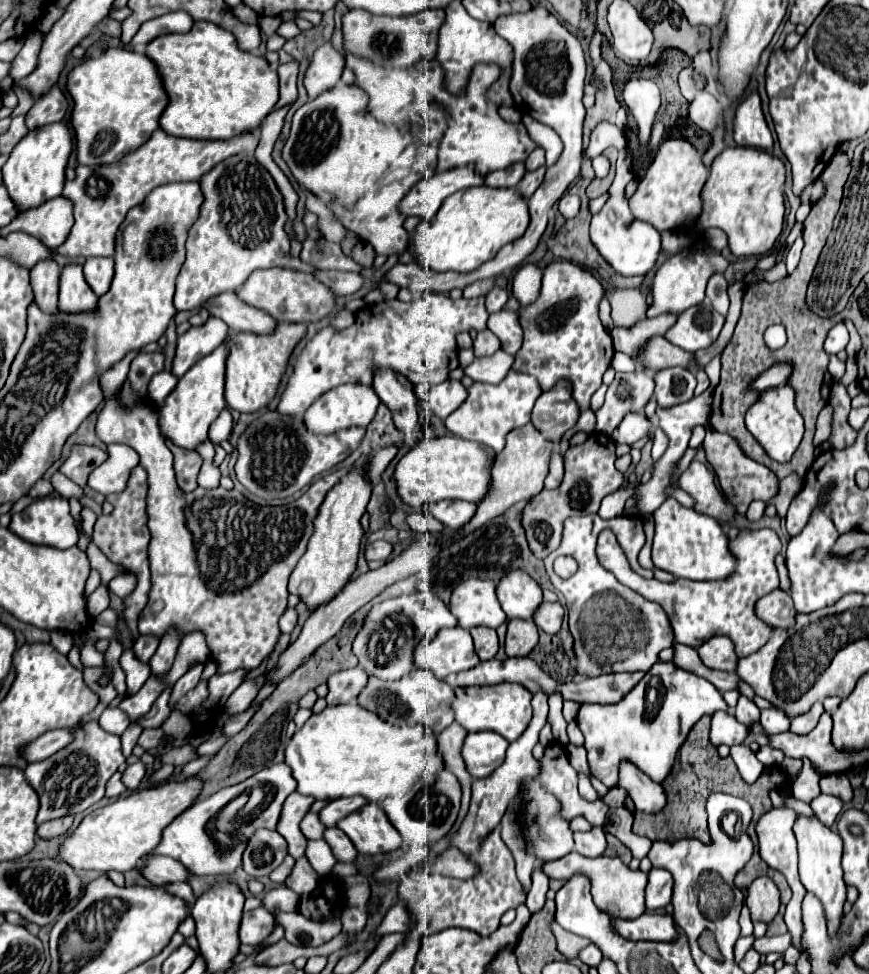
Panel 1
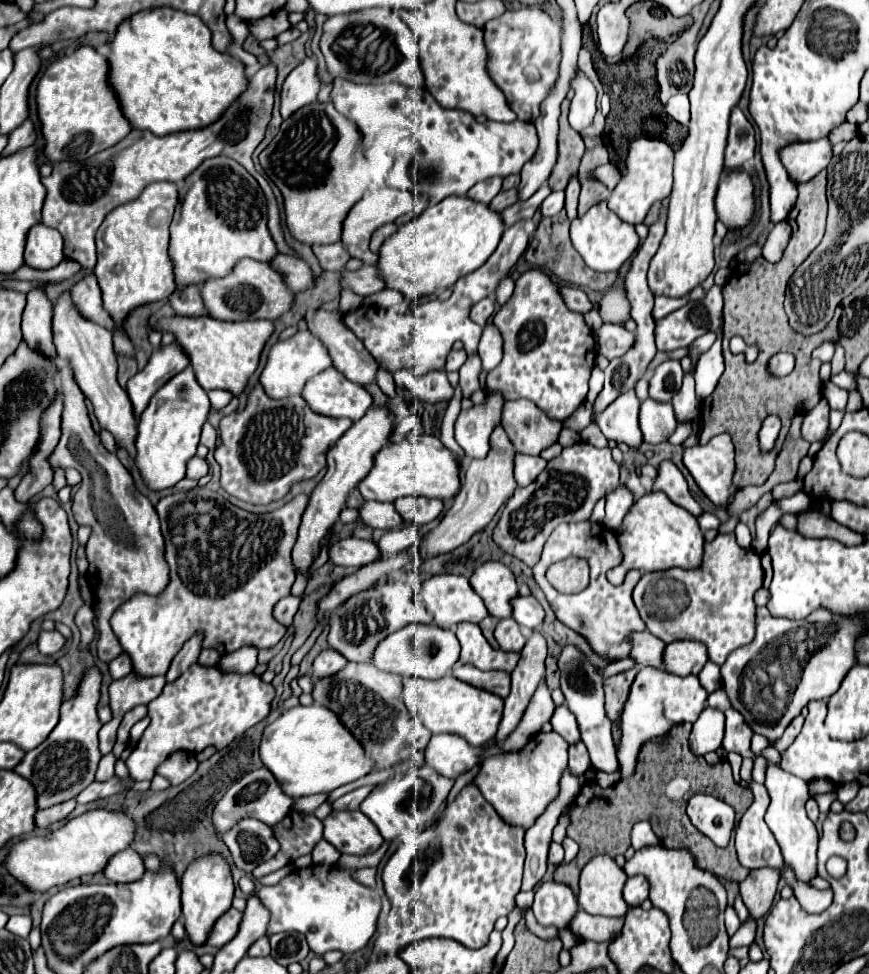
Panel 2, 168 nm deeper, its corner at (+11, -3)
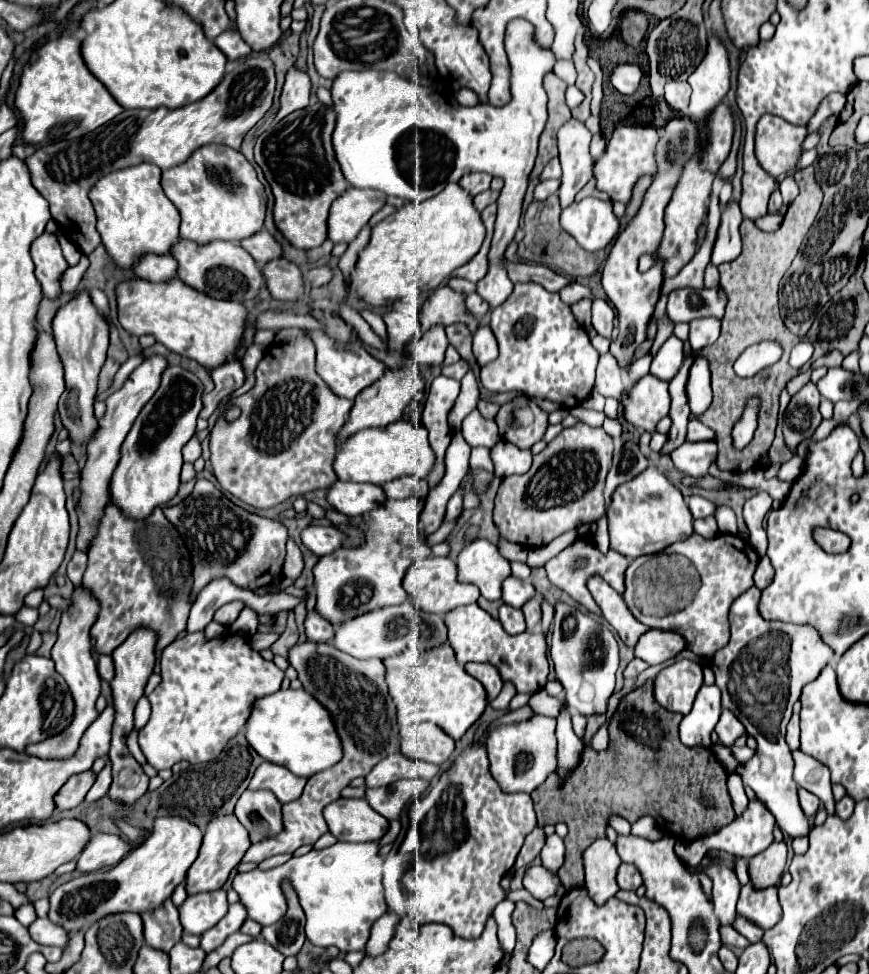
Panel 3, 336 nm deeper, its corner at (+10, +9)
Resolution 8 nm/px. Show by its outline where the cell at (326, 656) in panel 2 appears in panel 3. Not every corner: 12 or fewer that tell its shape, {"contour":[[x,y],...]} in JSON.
{"contour":[[306,616],[306,636],[312,642],[332,642],[334,626],[318,616]]}

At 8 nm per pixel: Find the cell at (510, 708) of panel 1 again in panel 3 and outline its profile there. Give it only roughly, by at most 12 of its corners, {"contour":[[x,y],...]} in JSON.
{"contour":[[452,646],[386,658],[398,722],[460,740],[484,714],[484,686]]}

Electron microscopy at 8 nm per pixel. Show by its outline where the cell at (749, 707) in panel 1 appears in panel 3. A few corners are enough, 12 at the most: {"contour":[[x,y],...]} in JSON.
{"contour":[[722,710],[716,734],[732,746],[744,736],[744,726],[732,712]]}

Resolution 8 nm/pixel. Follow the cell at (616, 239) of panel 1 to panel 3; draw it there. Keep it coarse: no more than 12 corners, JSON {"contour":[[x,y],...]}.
{"contour":[[584,198],[560,224],[588,252],[620,232],[612,202]]}

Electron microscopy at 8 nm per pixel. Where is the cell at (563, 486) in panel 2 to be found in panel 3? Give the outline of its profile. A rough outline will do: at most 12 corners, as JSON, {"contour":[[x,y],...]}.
{"contour":[[564,428],[502,480],[494,524],[540,548],[604,514],[612,438]]}

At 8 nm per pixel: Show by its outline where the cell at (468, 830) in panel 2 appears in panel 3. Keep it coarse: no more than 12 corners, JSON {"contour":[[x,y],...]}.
{"contour":[[472,744],[410,810],[402,918],[480,936],[526,834]]}

